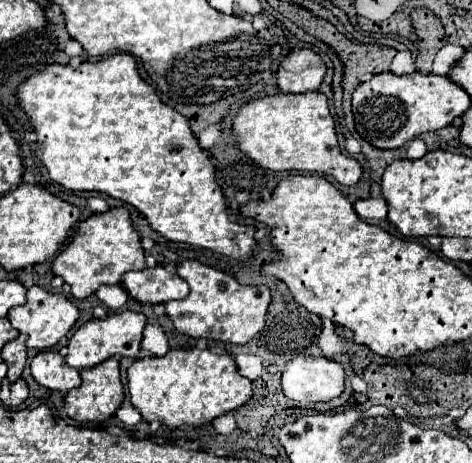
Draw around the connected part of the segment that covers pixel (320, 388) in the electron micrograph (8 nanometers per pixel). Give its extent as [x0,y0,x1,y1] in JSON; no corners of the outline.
[282,356,344,402]

